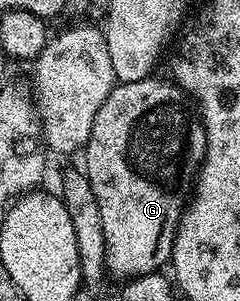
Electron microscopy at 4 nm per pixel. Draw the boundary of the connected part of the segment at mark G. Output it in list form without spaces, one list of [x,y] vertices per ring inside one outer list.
[[[155,79],[116,83],[101,110],[97,110],[97,118],[93,118],[93,130],[87,139],[85,175],[93,186],[97,206],[101,210],[107,271],[112,277],[144,276],[160,271],[170,261],[175,231],[179,229],[179,220],[185,207],[183,191],[186,188],[188,191],[193,178],[198,177],[199,167],[203,165],[207,153],[207,135],[191,97],[170,79]]]

